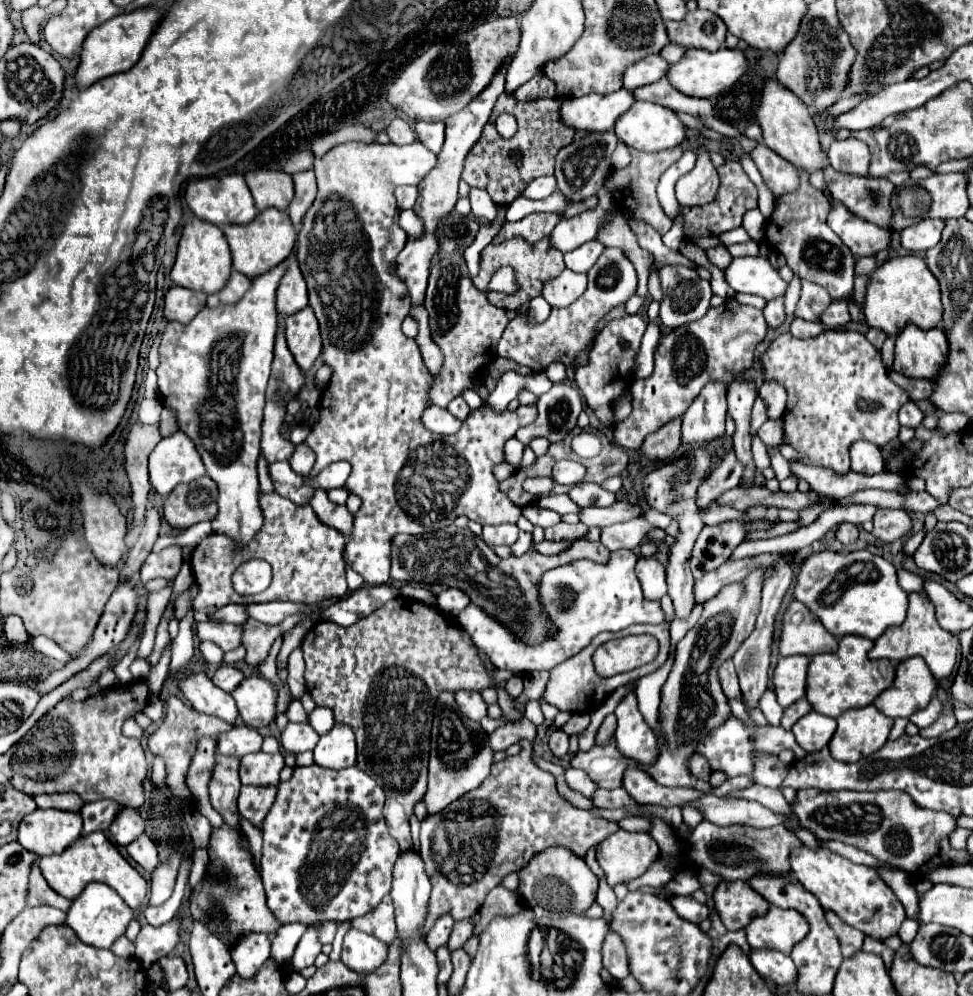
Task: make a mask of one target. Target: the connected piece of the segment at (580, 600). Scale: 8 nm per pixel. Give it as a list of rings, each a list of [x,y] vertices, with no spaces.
[[[619,549],[611,553],[609,563],[605,565],[593,563],[589,559],[579,559],[569,565],[547,571],[539,583],[539,593],[543,607],[547,609],[551,621],[559,627],[559,633],[555,633],[537,647],[523,647],[523,643],[517,641],[517,637],[513,637],[501,623],[485,615],[475,605],[467,605],[457,619],[465,627],[473,643],[487,653],[487,657],[497,669],[509,669],[519,673],[553,669],[561,661],[573,657],[583,647],[587,647],[591,639],[603,631],[621,631],[635,623],[665,621],[661,603],[649,601],[641,593],[641,585],[635,573],[637,559],[639,557],[633,551]]]

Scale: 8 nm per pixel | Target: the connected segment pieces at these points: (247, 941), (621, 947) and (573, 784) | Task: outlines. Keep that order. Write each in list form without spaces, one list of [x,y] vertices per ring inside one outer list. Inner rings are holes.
[[[249,933],[237,943],[237,947],[231,949],[233,961],[237,965],[237,973],[241,977],[253,977],[257,969],[269,959],[271,939],[265,933]]]
[[[609,931],[607,937],[605,937],[605,943],[603,943],[603,967],[615,979],[625,979],[625,977],[631,975],[625,943],[621,943],[621,937],[615,931]]]
[[[573,767],[565,769],[565,781],[567,781],[569,789],[585,795],[587,799],[593,799],[593,791],[599,789],[597,783],[593,783],[593,781],[589,779],[589,775],[585,775],[585,771],[573,769]]]

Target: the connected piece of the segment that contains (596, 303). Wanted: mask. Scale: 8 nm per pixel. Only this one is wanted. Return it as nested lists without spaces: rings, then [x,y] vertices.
[[[607,247],[597,263],[587,273],[589,285],[587,291],[569,307],[551,309],[551,315],[541,325],[529,325],[525,315],[519,313],[513,317],[497,345],[497,355],[513,359],[519,365],[529,367],[535,373],[543,373],[553,361],[561,361],[567,367],[567,379],[573,383],[575,373],[579,369],[577,357],[581,351],[593,347],[593,337],[597,335],[597,323],[611,313],[611,309],[629,301],[629,297],[637,291],[637,271],[633,263],[625,257],[625,253],[617,247]]]

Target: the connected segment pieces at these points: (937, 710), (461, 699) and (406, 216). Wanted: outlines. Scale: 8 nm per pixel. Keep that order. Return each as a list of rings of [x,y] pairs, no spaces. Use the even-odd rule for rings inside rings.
[[[933,699],[925,709],[913,713],[913,715],[909,717],[909,721],[915,723],[917,727],[927,727],[927,725],[933,723],[939,715],[941,715],[941,703],[939,703],[937,699]]]
[[[457,691],[455,701],[461,713],[471,721],[481,721],[487,715],[487,705],[477,691]]]
[[[405,209],[399,213],[399,225],[409,233],[411,239],[419,239],[421,231],[425,231],[425,227],[421,227],[421,217],[413,209]]]

